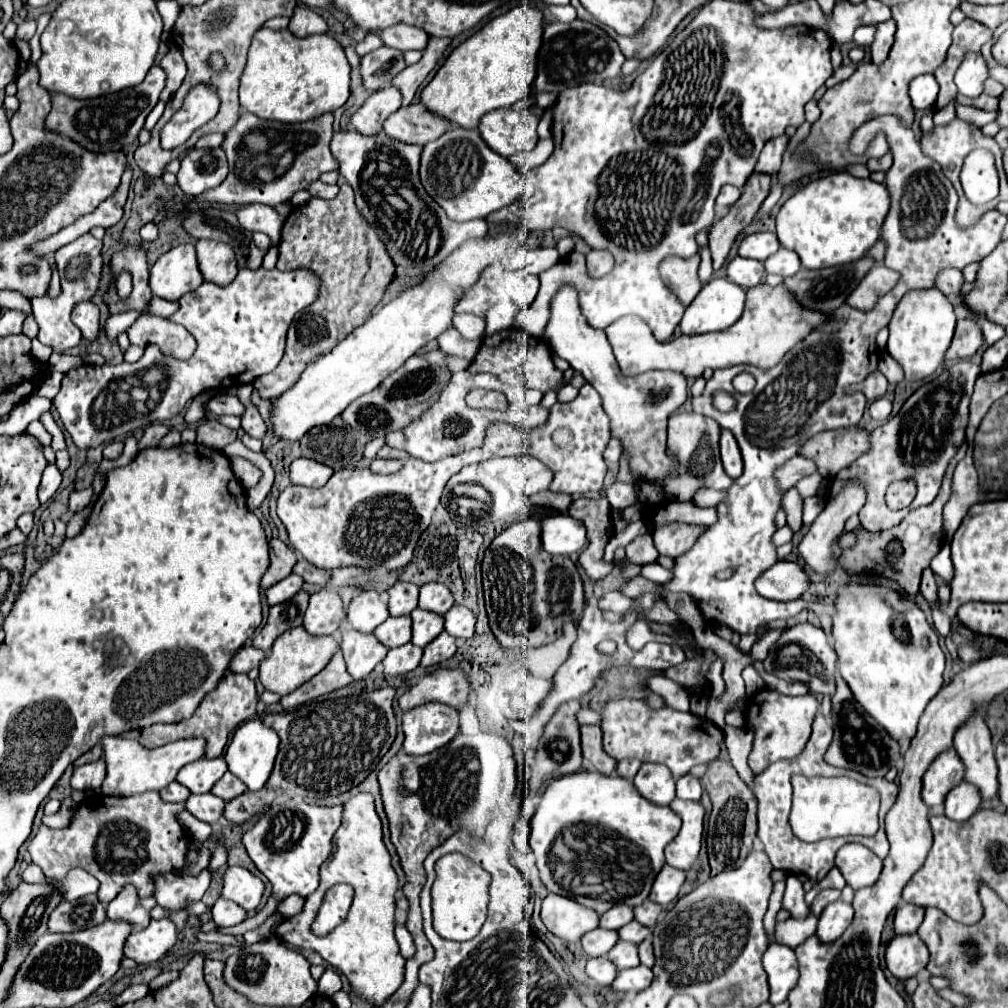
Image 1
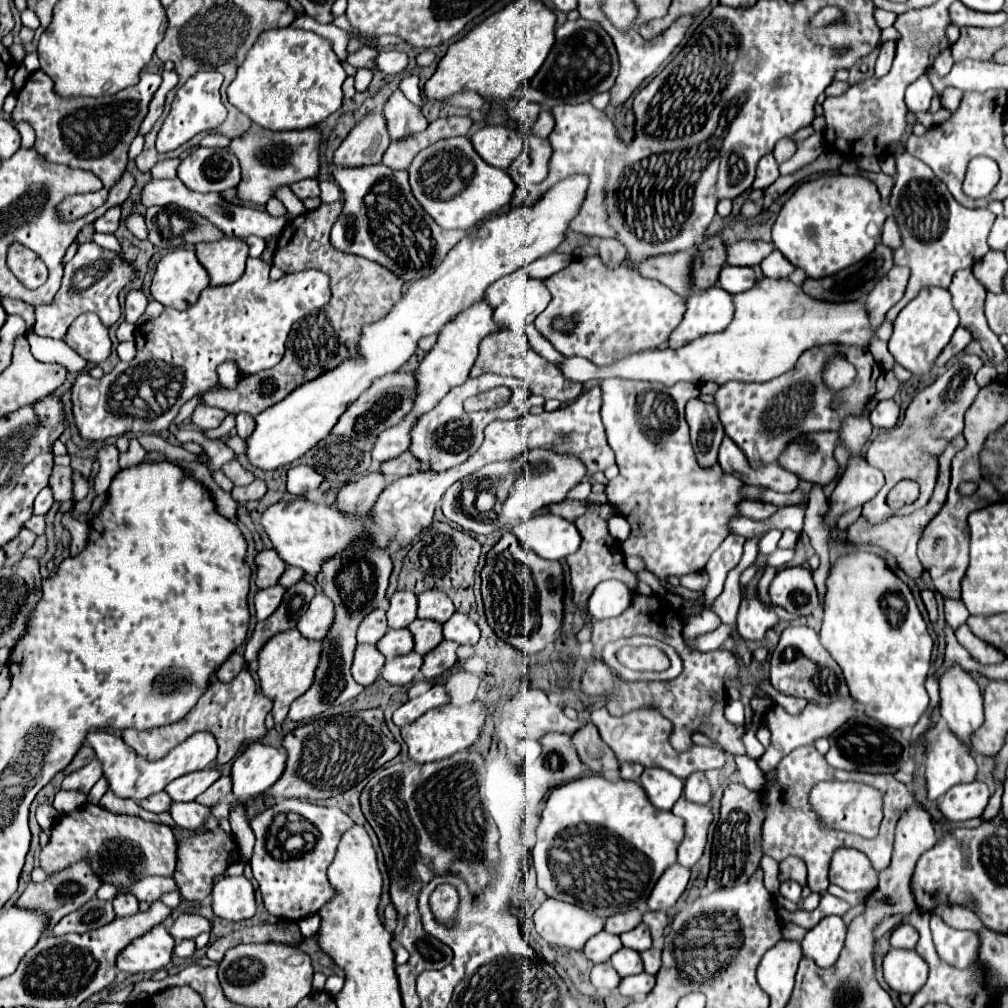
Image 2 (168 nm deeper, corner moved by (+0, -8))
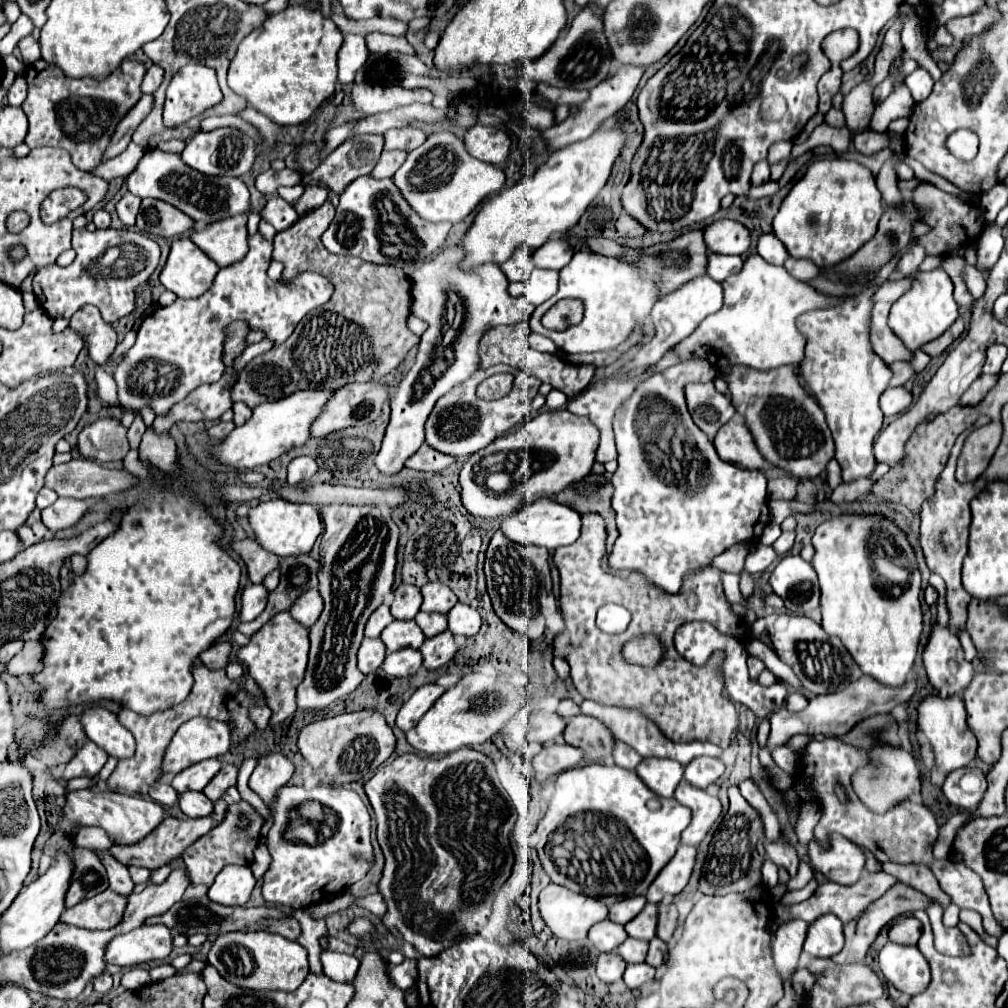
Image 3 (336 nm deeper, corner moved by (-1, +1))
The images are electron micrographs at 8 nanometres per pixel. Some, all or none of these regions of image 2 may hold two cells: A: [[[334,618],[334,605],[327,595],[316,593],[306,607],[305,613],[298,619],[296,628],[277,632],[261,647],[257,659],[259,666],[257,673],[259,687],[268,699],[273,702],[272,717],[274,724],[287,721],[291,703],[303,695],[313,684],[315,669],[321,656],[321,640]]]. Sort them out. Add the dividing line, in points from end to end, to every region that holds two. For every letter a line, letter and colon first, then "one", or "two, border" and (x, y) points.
A: two, border (296, 627), (306, 638), (319, 642)

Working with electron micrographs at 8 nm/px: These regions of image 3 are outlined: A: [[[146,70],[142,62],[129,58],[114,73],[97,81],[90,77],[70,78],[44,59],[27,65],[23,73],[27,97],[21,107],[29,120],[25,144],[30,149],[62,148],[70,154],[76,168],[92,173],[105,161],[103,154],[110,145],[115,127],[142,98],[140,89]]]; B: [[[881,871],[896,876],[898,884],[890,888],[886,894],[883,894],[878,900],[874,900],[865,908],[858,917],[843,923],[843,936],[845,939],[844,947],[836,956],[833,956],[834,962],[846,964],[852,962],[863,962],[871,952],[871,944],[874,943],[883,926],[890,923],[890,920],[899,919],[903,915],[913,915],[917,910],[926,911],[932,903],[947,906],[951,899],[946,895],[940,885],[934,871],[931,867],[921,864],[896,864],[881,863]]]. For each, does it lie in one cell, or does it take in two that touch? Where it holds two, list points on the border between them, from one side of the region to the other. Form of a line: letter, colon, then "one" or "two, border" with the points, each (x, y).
A: one
B: two, border (898, 881), (900, 880), (922, 891), (934, 902)

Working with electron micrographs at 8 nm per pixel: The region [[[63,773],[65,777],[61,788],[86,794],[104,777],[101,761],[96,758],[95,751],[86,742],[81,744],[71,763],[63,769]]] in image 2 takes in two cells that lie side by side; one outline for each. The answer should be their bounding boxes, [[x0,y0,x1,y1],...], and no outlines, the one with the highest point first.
[[63,742,96,776],[61,758,103,794]]

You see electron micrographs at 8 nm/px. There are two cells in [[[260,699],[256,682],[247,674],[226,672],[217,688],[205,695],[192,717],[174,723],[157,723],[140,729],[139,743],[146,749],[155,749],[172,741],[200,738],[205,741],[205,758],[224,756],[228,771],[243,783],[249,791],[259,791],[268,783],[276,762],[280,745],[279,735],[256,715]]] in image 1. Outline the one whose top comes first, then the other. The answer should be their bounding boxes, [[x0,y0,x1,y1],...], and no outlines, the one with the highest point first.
[[139,672,260,759],[223,716,279,791]]

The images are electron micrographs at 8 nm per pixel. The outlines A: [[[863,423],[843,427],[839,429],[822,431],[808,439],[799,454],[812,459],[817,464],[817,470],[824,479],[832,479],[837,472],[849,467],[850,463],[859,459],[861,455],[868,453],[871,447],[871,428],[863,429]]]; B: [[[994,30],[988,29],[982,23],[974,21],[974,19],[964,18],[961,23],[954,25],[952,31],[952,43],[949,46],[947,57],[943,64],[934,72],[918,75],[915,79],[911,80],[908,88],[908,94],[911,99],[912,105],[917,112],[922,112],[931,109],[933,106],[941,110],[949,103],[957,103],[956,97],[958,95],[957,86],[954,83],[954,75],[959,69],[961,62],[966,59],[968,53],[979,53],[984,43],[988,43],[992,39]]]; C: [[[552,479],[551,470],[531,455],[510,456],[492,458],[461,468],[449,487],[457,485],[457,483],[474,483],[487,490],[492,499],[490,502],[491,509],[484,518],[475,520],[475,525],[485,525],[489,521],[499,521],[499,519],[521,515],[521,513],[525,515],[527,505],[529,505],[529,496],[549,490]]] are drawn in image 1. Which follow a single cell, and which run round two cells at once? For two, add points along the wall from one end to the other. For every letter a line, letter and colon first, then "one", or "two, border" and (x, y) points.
A: one
B: two, border (934, 74), (938, 87), (934, 105)
C: one

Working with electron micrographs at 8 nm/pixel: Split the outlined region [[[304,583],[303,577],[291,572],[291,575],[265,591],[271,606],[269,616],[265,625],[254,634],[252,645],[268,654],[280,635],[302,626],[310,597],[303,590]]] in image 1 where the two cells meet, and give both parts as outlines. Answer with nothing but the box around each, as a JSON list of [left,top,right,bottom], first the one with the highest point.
[[265,572,304,606],[252,590,309,654]]

